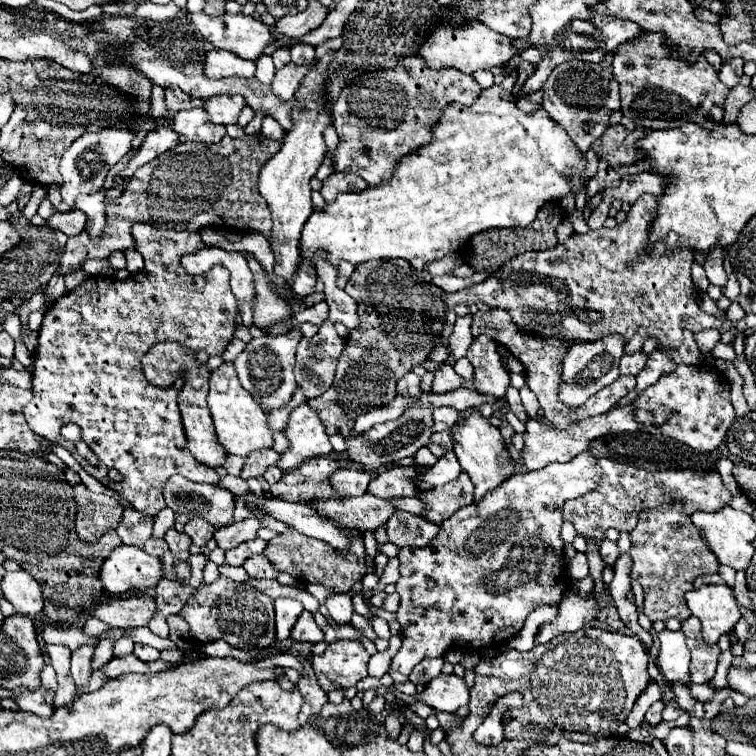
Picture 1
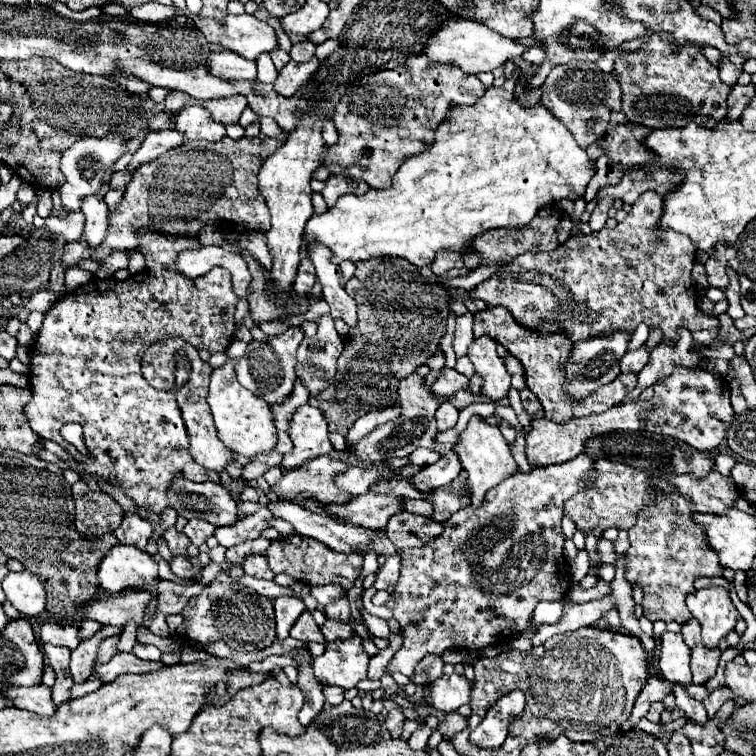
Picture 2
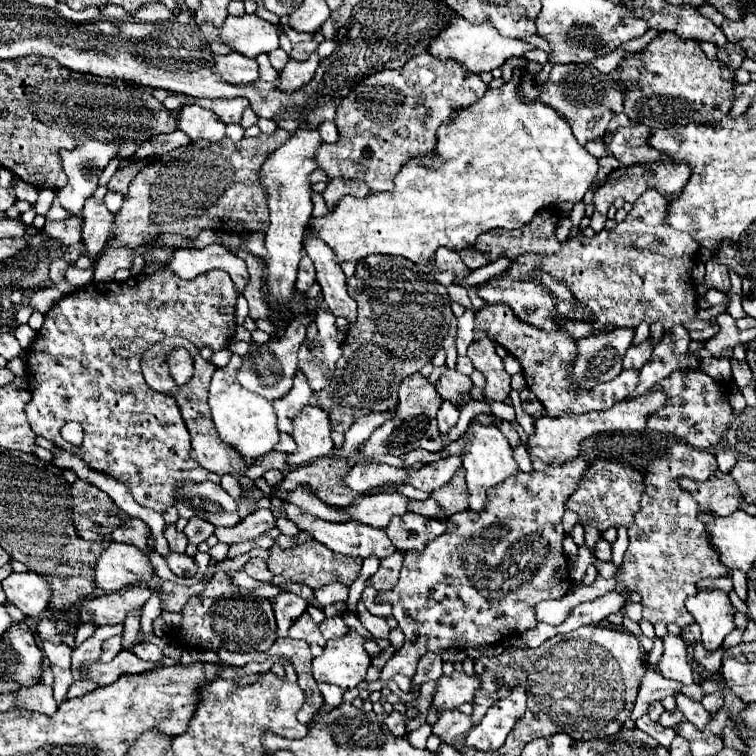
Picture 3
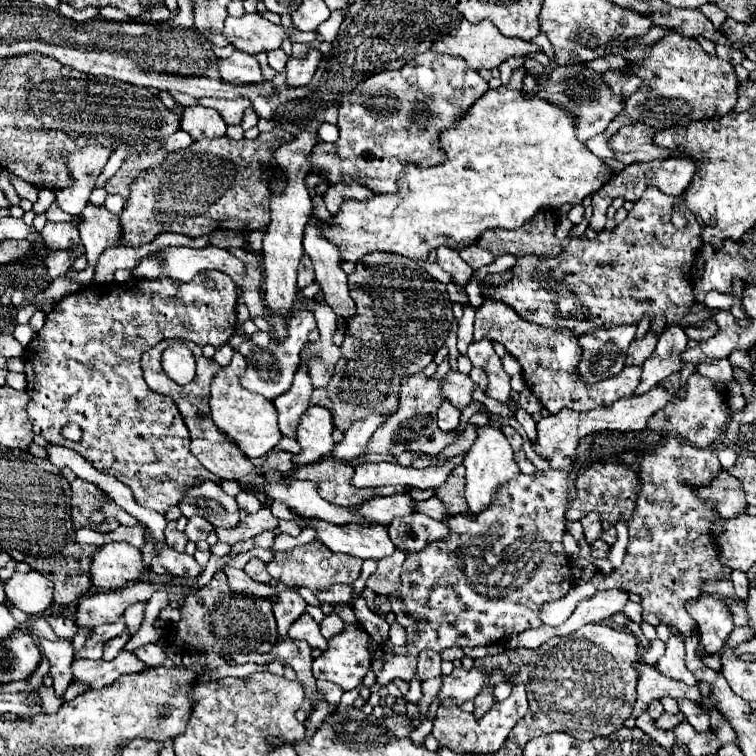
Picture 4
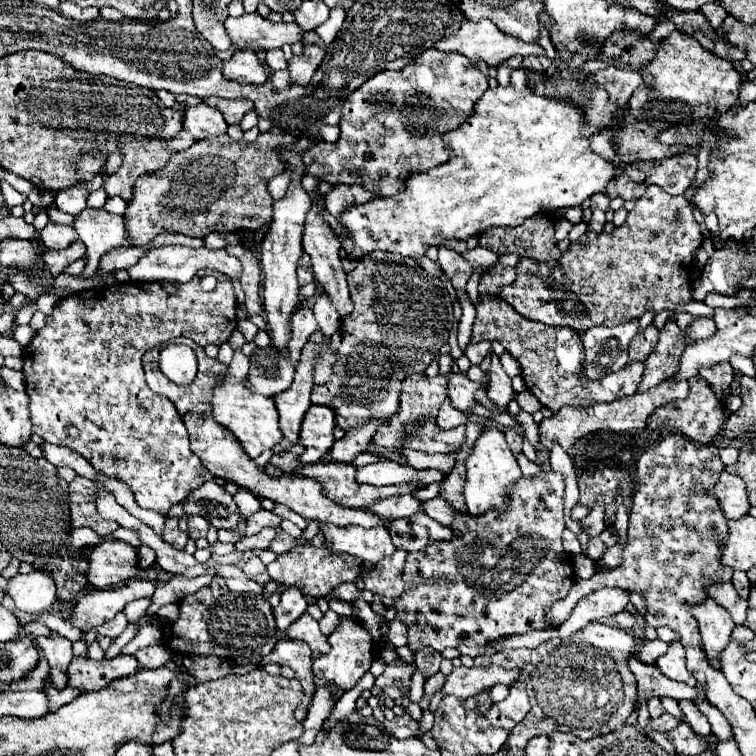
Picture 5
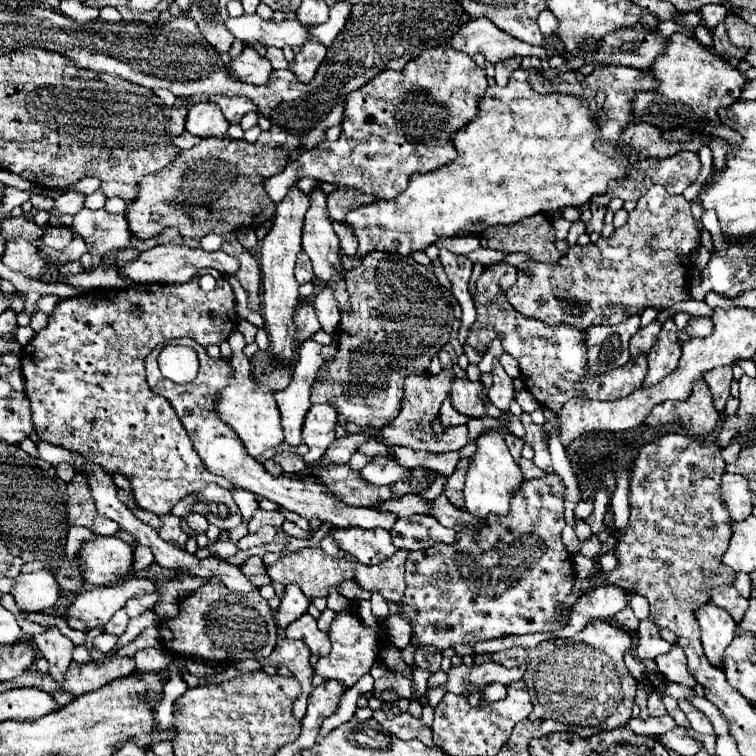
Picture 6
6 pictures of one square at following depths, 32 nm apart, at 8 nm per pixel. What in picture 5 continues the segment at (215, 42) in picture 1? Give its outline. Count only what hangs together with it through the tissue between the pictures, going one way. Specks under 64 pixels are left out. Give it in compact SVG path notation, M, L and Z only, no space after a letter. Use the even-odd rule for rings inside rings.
M242 14L238 18L226 20L226 32L232 36L232 42L244 48L282 48L284 44L304 44L304 30L296 22L270 22L260 14Z

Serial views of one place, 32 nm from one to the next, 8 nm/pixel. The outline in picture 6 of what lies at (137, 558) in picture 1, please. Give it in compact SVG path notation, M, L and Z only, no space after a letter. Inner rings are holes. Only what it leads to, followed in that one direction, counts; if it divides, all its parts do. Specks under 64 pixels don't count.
M94 536L94 540L82 542L78 560L84 580L92 586L104 586L132 570L132 546L116 536Z

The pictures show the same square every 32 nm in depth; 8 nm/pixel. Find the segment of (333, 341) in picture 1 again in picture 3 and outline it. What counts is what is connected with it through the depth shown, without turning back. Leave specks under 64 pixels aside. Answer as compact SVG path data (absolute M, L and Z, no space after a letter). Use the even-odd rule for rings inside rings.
M318 310L316 326L316 340L306 340L298 352L298 368L308 374L308 382L314 392L324 390L330 384L336 360L342 356L342 348L336 342L336 316L332 316L330 310Z

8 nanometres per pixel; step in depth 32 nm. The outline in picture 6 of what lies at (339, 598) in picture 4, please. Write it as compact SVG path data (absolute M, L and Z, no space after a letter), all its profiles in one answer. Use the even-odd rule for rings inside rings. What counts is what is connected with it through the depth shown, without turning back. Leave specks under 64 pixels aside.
M344 580L342 584L340 584L340 594L342 596L346 596L348 600L370 600L371 592L364 590L364 588L360 588L354 580Z

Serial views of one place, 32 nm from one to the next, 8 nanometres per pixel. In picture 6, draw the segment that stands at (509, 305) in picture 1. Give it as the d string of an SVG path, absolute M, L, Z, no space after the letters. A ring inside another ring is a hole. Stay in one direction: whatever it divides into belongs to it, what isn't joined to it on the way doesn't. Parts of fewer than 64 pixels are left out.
M654 184L638 200L626 226L618 228L610 238L600 238L596 244L588 246L574 246L556 264L520 264L518 280L512 288L506 290L506 296L518 312L538 318L546 324L570 324L580 330L586 330L592 324L620 324L624 316L630 316L632 312L640 314L648 306L664 310L680 300L690 298L686 284L686 276L690 274L688 254L692 262L692 252L698 248L698 244L700 232L696 230L688 200L684 196L672 196L664 186Z

